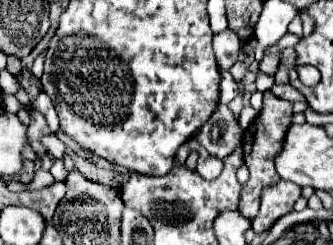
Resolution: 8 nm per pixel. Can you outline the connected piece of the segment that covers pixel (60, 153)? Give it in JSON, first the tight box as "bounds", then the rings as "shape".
{"bounds":[40,134,68,160],"shape":[[[50,134],[50,136],[44,136],[40,142],[42,142],[44,150],[46,150],[46,152],[52,152],[52,154],[54,154],[58,160],[64,160],[64,156],[68,154],[66,146],[64,146],[64,144],[62,144],[62,142],[60,142],[60,140],[54,136],[54,134]]]}

